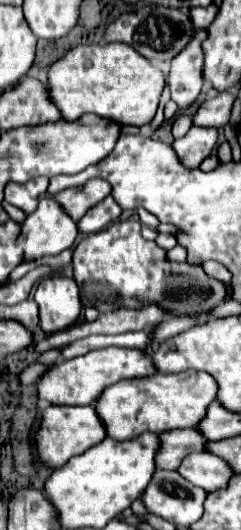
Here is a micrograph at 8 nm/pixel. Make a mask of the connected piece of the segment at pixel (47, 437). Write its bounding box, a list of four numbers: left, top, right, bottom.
[36,405,106,467]

